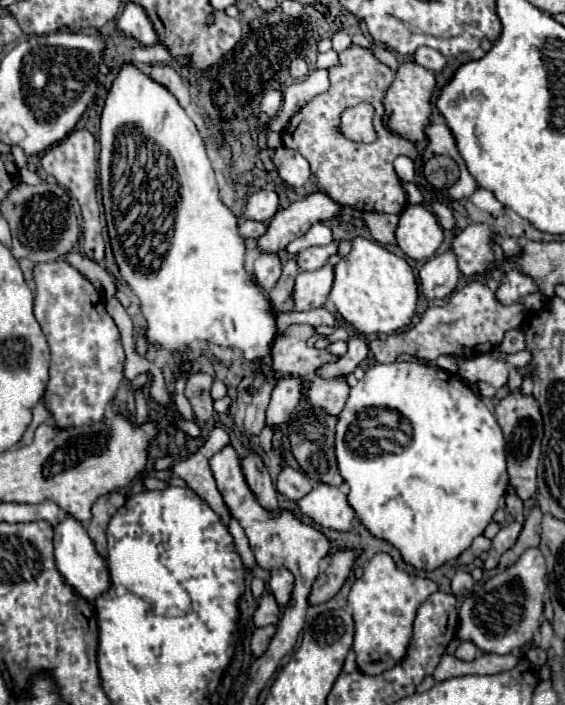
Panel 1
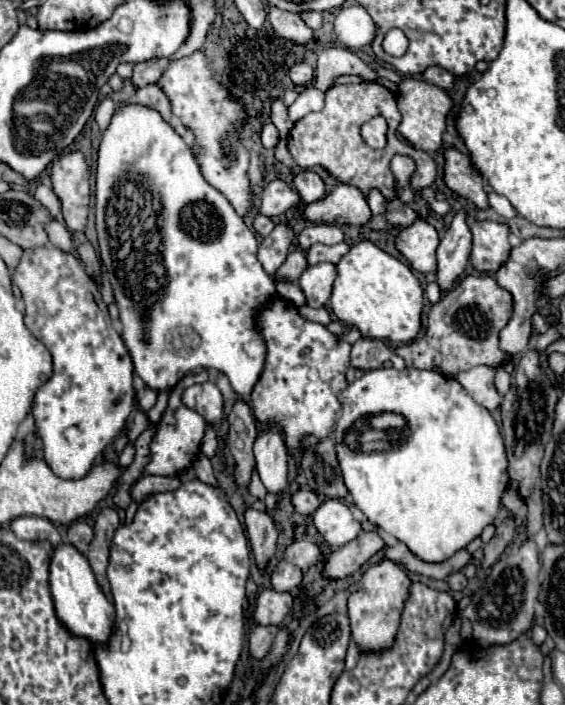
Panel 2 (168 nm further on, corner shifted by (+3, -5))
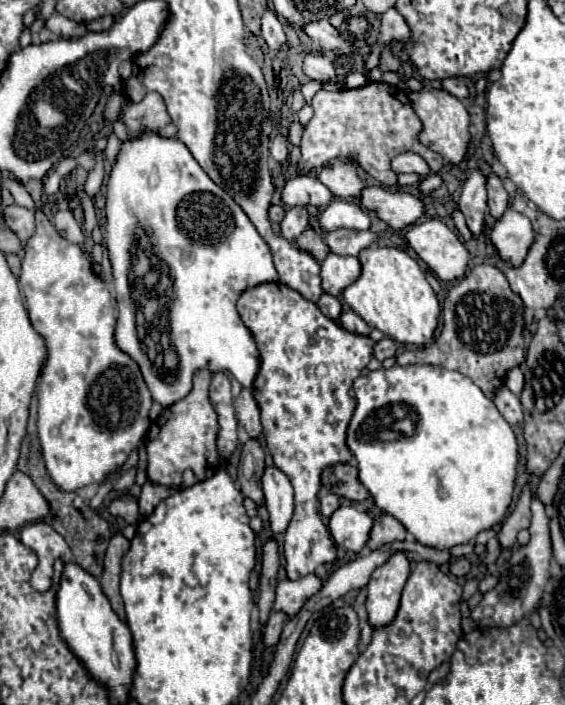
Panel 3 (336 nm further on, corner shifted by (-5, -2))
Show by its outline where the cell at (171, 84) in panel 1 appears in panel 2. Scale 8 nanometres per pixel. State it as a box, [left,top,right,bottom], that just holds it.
[134,83,172,121]

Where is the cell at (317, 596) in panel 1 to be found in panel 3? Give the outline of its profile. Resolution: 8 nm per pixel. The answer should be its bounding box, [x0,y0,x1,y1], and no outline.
[368,514,408,550]

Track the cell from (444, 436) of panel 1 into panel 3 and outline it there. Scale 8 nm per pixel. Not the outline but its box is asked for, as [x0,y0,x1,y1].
[348,366,518,550]

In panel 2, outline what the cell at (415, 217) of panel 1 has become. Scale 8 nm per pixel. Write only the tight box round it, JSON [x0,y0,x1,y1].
[396,219,440,275]

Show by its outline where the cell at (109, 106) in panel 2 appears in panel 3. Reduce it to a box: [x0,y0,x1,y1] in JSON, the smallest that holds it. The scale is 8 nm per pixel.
[104,134,120,164]

